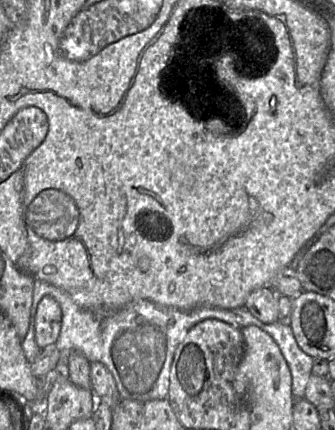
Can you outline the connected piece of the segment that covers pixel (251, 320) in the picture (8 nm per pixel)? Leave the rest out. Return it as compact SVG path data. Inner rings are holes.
M36 280L29 328L22 342L23 352L29 362L36 359L41 352L35 340L35 315L45 295L53 297L62 311L61 331L55 343L60 352L56 372L68 372L69 355L75 351L80 352L90 363L101 362L106 366L114 377L121 399L142 402L166 399L170 386L171 365L178 344L194 325L210 318L224 321L240 331L246 326L255 325L269 333L279 346L291 371L294 402L296 399L305 399L305 390L312 375L314 358L299 347L290 325L283 325L278 321L265 324L244 306L235 309L202 306L184 311L141 299L115 313L100 316L78 306L66 292L56 286Z

